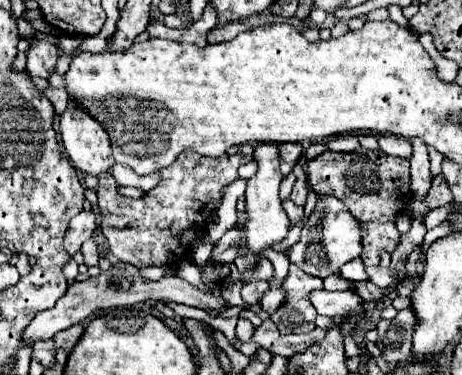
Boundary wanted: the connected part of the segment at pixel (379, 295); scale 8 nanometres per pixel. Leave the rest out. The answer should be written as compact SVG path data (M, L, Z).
M359 281L359 283L355 283L355 291L359 293L359 297L363 301L381 301L385 297L385 291L379 289L377 285L373 285L371 281Z

